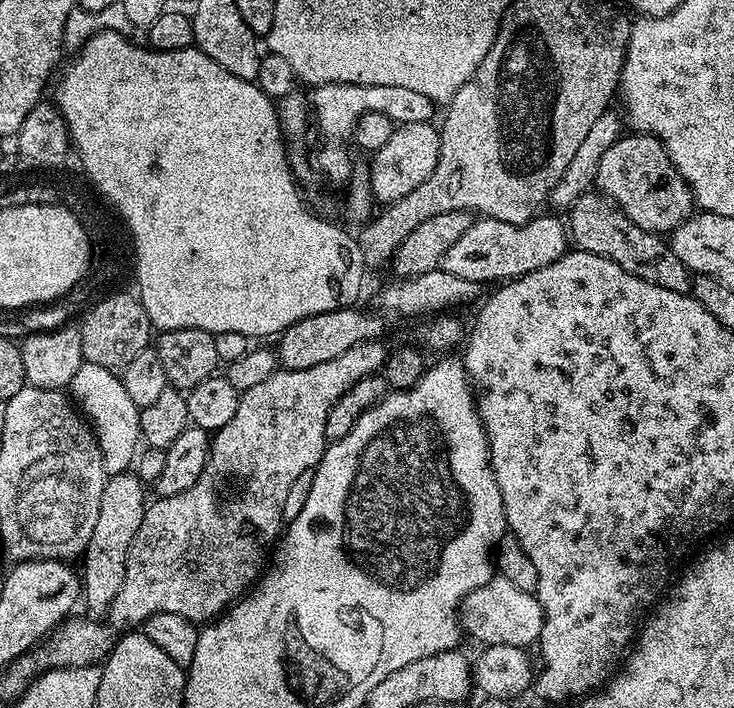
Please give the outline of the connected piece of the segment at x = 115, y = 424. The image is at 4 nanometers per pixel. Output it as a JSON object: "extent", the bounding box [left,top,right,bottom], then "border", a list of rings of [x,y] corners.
{"extent":[70,363,140,476],"border":[[[84,363],[74,374],[70,385],[70,396],[85,421],[96,435],[98,446],[102,450],[104,471],[108,476],[127,472],[133,467],[138,456],[140,435],[140,409],[134,406],[130,394],[126,394],[123,379],[116,372],[106,370],[106,366],[94,366]]]}

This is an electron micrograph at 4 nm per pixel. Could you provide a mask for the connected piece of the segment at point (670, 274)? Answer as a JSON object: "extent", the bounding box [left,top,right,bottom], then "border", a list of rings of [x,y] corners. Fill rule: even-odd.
{"extent":[566,190,690,292],"border":[[[589,190],[574,202],[566,212],[566,228],[570,240],[581,252],[598,254],[610,258],[610,262],[618,262],[622,270],[642,278],[646,282],[654,282],[654,286],[662,286],[662,290],[688,292],[690,288],[690,273],[687,266],[674,254],[671,243],[661,238],[655,232],[642,230],[617,208],[607,196],[596,190]]]}

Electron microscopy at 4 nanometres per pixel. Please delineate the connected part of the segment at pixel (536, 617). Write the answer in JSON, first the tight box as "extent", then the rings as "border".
{"extent":[458,574,544,649],"border":[[[496,574],[488,583],[480,588],[473,588],[465,596],[458,609],[458,619],[461,629],[467,635],[469,632],[474,639],[481,640],[481,645],[505,644],[527,649],[528,644],[535,645],[539,641],[544,625],[544,612],[533,593],[518,590],[518,586],[506,582],[506,578]]]}

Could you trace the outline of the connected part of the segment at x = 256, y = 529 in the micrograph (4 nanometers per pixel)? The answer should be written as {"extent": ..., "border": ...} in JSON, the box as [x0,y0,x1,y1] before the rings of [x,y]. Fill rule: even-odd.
{"extent":[106,340,386,630],"border":[[[367,340],[365,344],[359,344],[350,350],[346,350],[346,354],[341,354],[340,357],[334,358],[331,362],[321,362],[319,366],[310,366],[310,370],[290,370],[289,368],[277,370],[270,374],[270,378],[266,378],[266,382],[258,382],[258,386],[250,386],[250,390],[240,393],[238,410],[234,414],[234,418],[230,418],[230,422],[226,422],[226,426],[219,428],[211,437],[208,461],[198,478],[198,482],[194,482],[194,486],[190,486],[190,490],[186,490],[182,494],[153,499],[153,504],[151,501],[145,507],[142,526],[138,526],[138,534],[134,534],[134,542],[128,551],[128,573],[122,582],[122,590],[118,590],[118,598],[114,598],[111,608],[106,613],[106,619],[114,627],[120,628],[119,630],[132,630],[143,625],[144,621],[149,620],[154,614],[162,614],[163,612],[166,614],[182,614],[182,618],[200,626],[205,622],[215,620],[225,609],[237,603],[241,594],[247,593],[255,585],[265,567],[264,555],[267,554],[268,547],[270,547],[270,552],[281,535],[282,521],[285,519],[282,514],[282,506],[286,502],[286,493],[290,490],[290,485],[297,480],[298,474],[302,474],[302,470],[315,469],[320,459],[324,457],[326,447],[324,427],[334,402],[338,402],[338,398],[342,398],[342,394],[346,394],[346,390],[350,390],[356,382],[367,376],[377,375],[383,369],[386,348],[383,348],[382,345],[380,340]]]}

